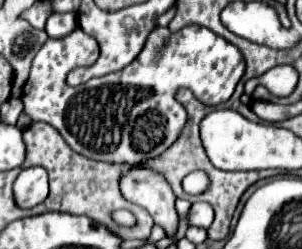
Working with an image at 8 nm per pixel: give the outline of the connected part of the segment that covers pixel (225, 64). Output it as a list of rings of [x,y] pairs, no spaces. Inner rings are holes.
[[[191,24],[175,34],[167,26],[155,26],[139,56],[125,70],[75,88],[67,86],[67,74],[75,67],[94,64],[99,54],[97,41],[81,28],[59,40],[49,38],[31,62],[21,100],[33,120],[55,126],[75,152],[129,166],[139,166],[161,156],[179,138],[187,122],[187,112],[175,100],[177,88],[189,88],[205,106],[219,106],[231,98],[245,70],[239,48],[205,26]]]

